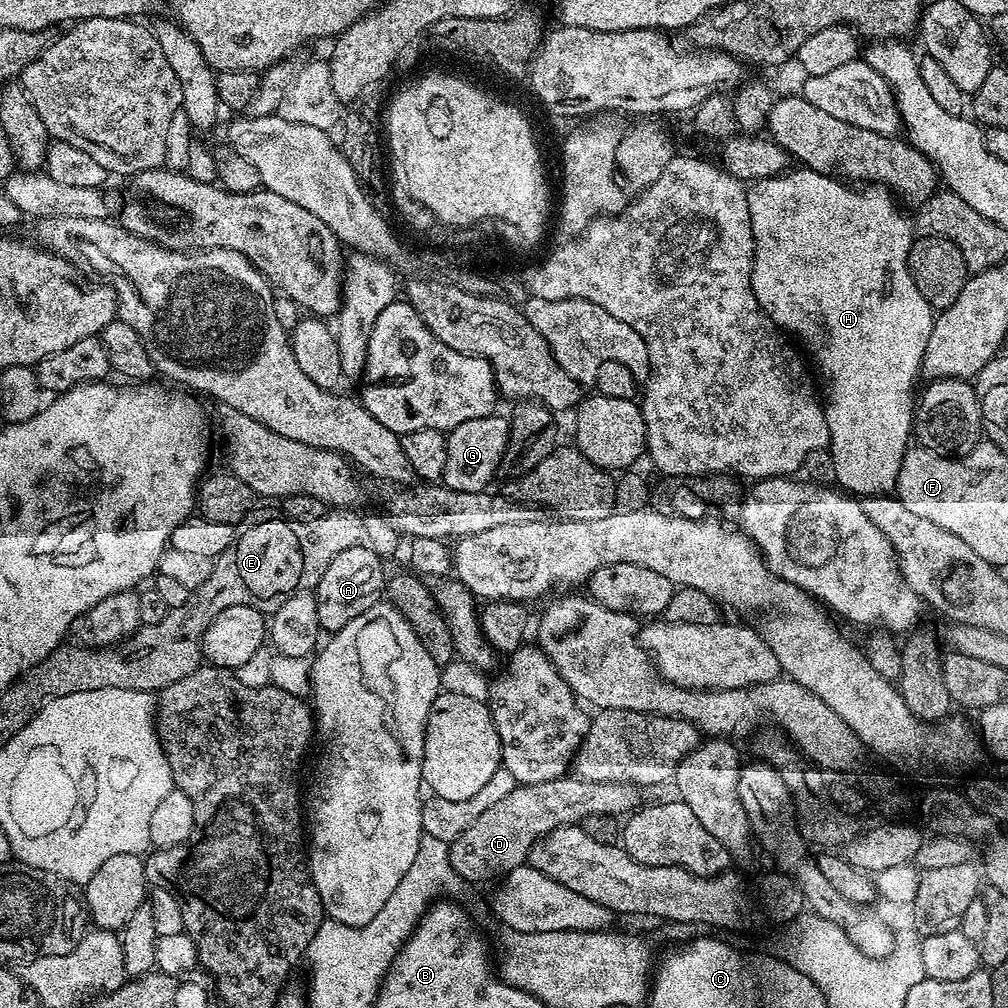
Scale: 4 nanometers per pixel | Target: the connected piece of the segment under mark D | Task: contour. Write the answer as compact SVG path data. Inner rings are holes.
M561 778L550 782L538 782L537 784L517 784L506 798L501 798L494 806L487 808L483 814L474 818L474 823L467 830L462 830L458 838L454 838L448 846L448 858L452 869L466 882L472 880L499 881L509 876L516 868L525 867L528 855L534 842L541 840L550 830L565 828L571 824L579 825L588 816L615 816L623 817L631 814L641 807L641 789L634 784L622 782L590 782L579 778Z

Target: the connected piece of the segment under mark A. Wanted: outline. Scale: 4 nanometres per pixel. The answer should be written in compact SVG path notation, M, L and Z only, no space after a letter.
M361 542L350 546L350 550L342 550L330 566L326 566L326 574L316 583L314 595L318 622L325 633L331 634L342 630L346 622L354 622L358 614L366 614L370 606L381 603L386 592L385 561L367 543Z

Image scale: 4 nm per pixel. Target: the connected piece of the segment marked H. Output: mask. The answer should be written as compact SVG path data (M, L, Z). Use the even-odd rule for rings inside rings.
M796 166L791 170L785 170L785 172L780 176L771 176L765 180L755 181L755 183L748 188L748 205L750 206L750 226L752 227L752 233L754 234L754 262L752 263L752 289L754 290L754 298L758 298L758 306L762 306L764 313L766 313L767 316L776 323L777 328L783 330L785 333L791 334L793 337L796 335L802 343L808 344L808 352L812 355L812 360L816 363L816 368L820 371L820 376L824 379L825 386L828 387L825 392L823 389L822 403L824 406L826 426L828 427L830 453L832 452L832 472L836 475L837 480L835 483L839 485L845 493L851 494L857 498L886 496L895 493L898 470L902 470L902 458L910 447L910 437L914 432L914 392L912 396L912 387L916 384L916 375L919 377L922 372L920 363L926 354L926 342L930 339L930 330L932 329L932 322L934 319L934 310L930 305L928 305L926 298L922 298L922 294L919 292L918 286L914 286L914 278L908 269L908 251L910 250L910 246L914 239L914 231L912 232L911 222L904 217L903 210L905 211L905 209L898 203L897 197L881 185L869 184L867 186L853 186L851 183L845 182L837 177L827 176L821 172L815 172L812 168L805 168L803 166Z

